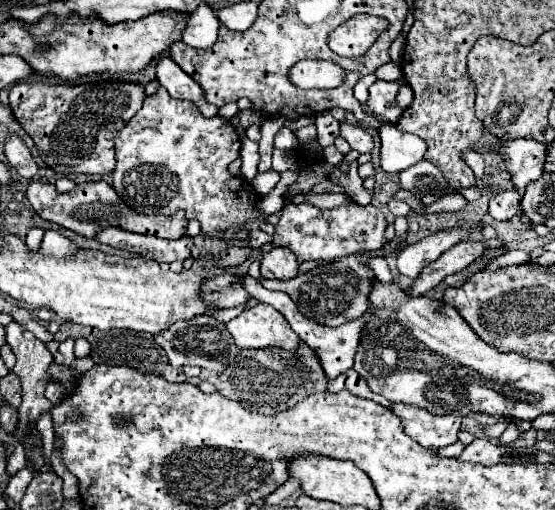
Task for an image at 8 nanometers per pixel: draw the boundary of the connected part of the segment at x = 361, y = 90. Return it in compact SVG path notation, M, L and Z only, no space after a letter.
M367 75L365 79L361 79L361 81L355 85L355 97L357 97L357 101L359 101L361 105L367 101L367 89L369 89L375 81L377 81L375 75Z

